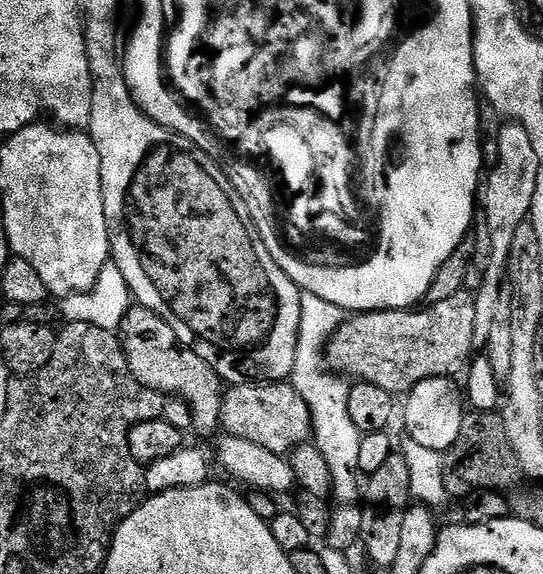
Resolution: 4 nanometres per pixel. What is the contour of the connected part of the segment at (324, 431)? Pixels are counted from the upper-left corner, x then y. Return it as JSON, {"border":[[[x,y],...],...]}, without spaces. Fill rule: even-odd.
{"border":[[[312,298],[308,302],[307,310],[301,314],[301,324],[297,330],[297,352],[291,376],[293,388],[297,390],[299,397],[303,397],[309,410],[312,442],[317,444],[319,453],[323,453],[323,459],[331,469],[333,486],[338,492],[349,491],[357,483],[359,445],[363,434],[355,425],[355,421],[351,421],[351,413],[347,409],[350,384],[344,383],[340,374],[329,375],[328,369],[325,368],[327,361],[323,354],[324,343],[346,318],[345,308],[331,305],[331,301]]]}

